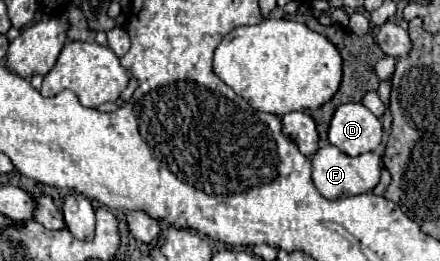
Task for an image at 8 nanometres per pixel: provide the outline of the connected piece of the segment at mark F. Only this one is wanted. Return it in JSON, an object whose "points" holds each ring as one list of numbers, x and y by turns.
{"points":[[324,146,316,152,316,156,312,156,312,180,316,190,328,200,372,192,380,180,380,156,376,152,368,152,350,158,334,146]]}

